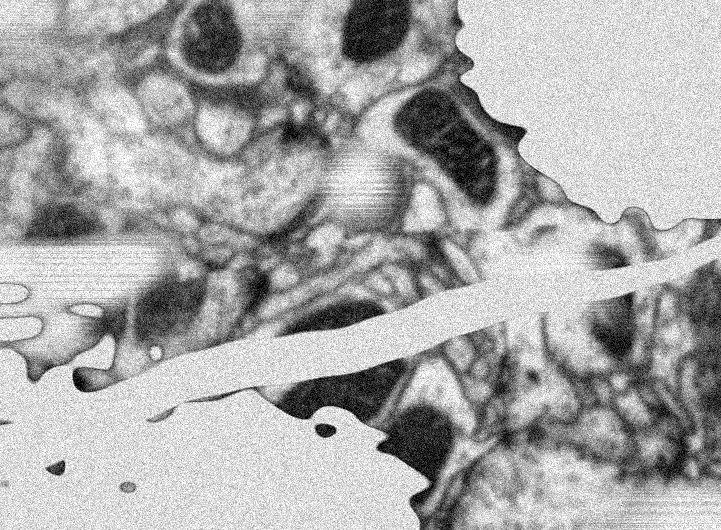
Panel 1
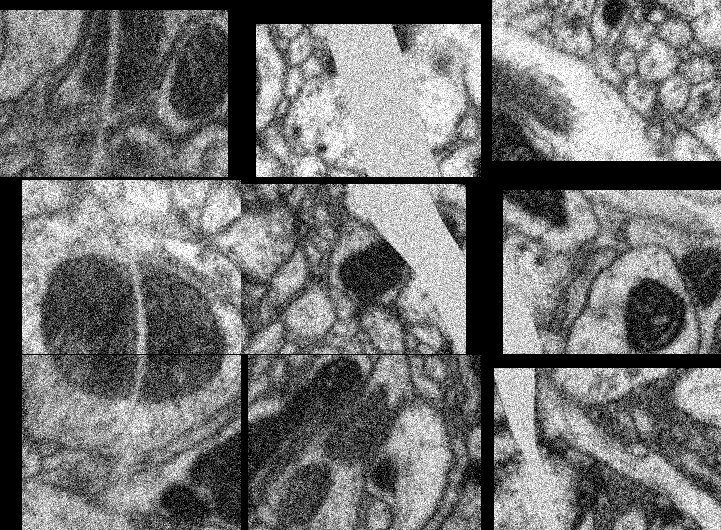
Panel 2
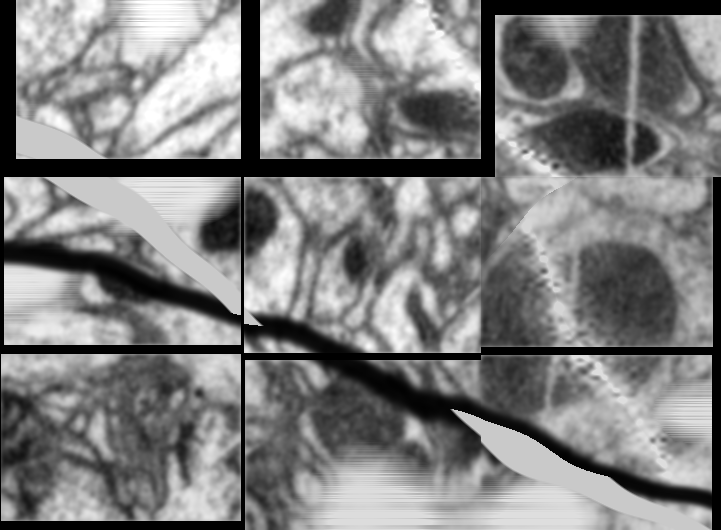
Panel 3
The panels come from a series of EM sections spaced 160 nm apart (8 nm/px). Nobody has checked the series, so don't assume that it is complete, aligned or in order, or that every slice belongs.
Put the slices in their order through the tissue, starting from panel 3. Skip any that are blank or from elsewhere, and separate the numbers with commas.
3, 2, 1

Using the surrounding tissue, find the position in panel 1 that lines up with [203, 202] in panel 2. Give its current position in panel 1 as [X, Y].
[195, 157]

